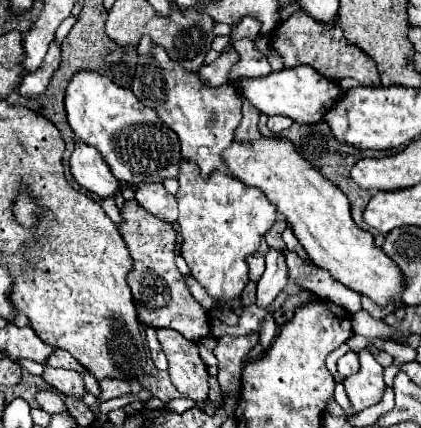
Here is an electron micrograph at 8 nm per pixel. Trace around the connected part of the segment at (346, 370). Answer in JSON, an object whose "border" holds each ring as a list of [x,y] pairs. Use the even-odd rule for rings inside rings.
{"border":[[[347,352],[345,356],[339,358],[339,376],[347,378],[355,372],[359,372],[359,356],[357,352]]]}

